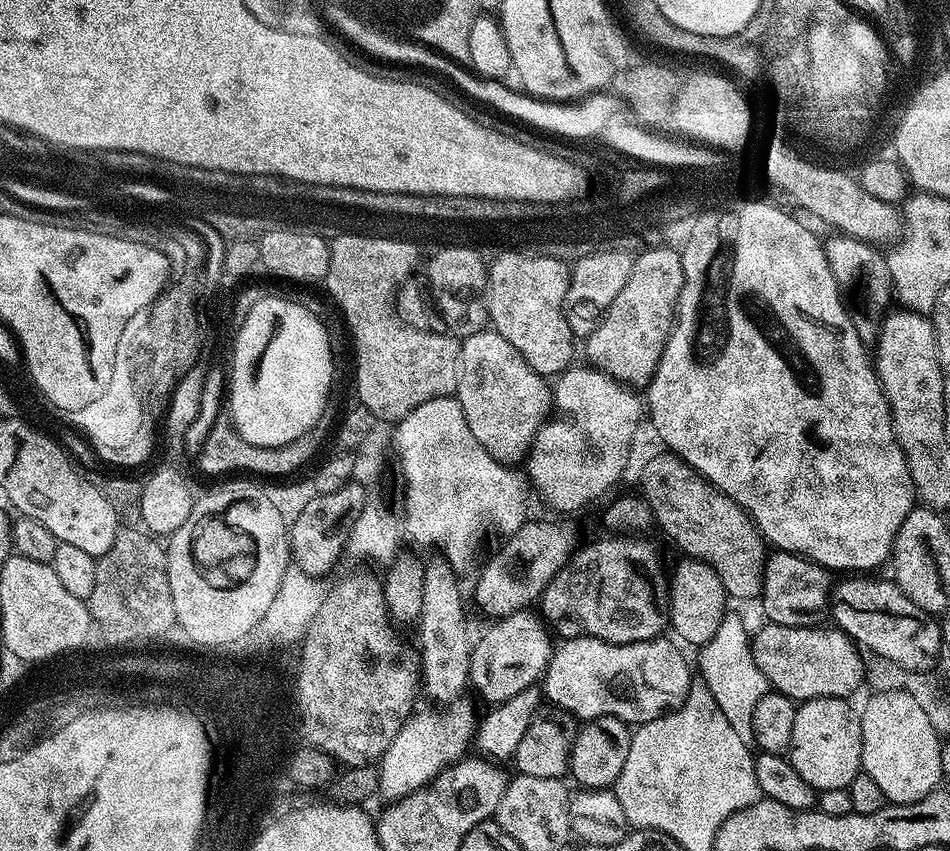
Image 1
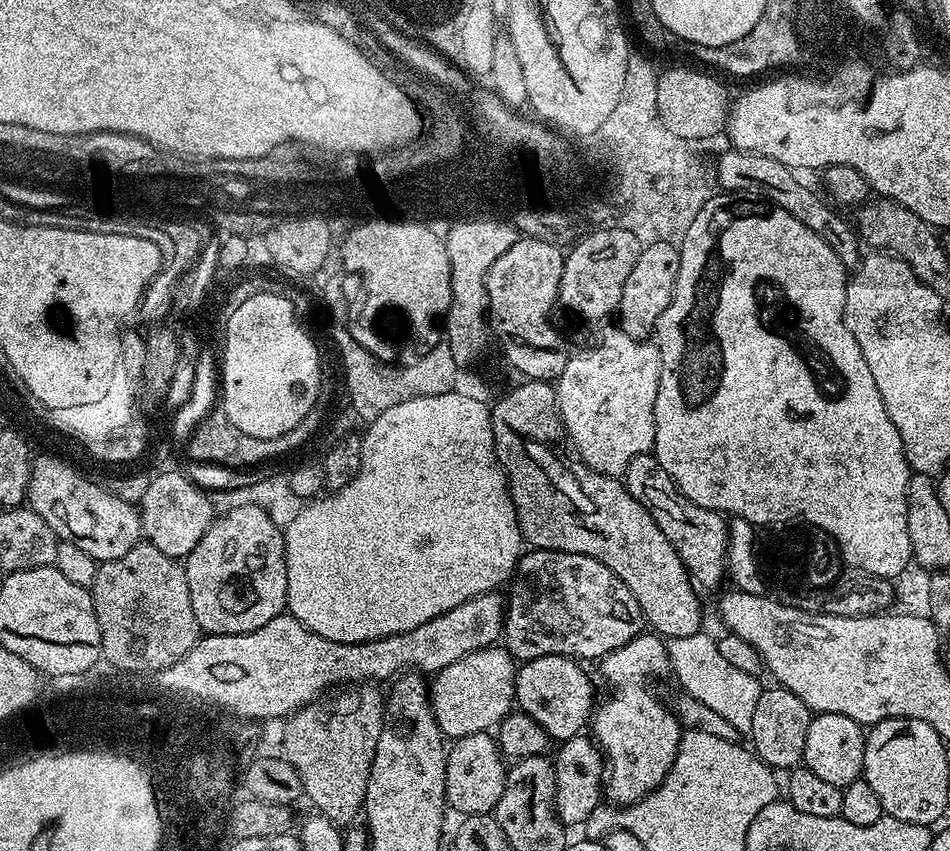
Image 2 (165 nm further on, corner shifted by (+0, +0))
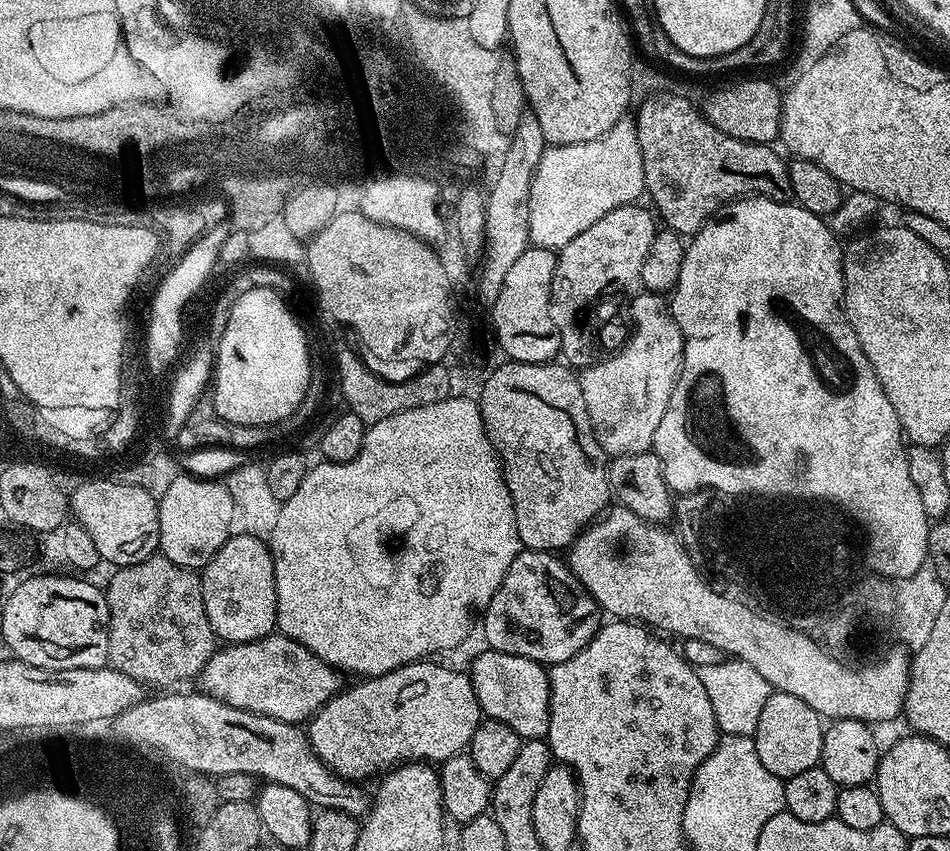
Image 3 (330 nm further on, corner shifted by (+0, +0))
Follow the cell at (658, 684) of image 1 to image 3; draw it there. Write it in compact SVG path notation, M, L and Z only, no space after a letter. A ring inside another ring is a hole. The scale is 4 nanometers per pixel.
M483 651L473 658L472 668L470 667L474 694L480 703L481 713L489 720L506 722L506 726L510 726L510 730L514 730L514 734L518 734L521 741L545 739L548 734L548 719L550 718L548 668L530 658L522 658L505 652Z

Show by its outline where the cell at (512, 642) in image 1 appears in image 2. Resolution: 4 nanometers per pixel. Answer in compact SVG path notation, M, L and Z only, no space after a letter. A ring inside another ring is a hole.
M503 646L479 649L452 662L430 680L432 713L449 741L495 729L513 711L517 661Z

